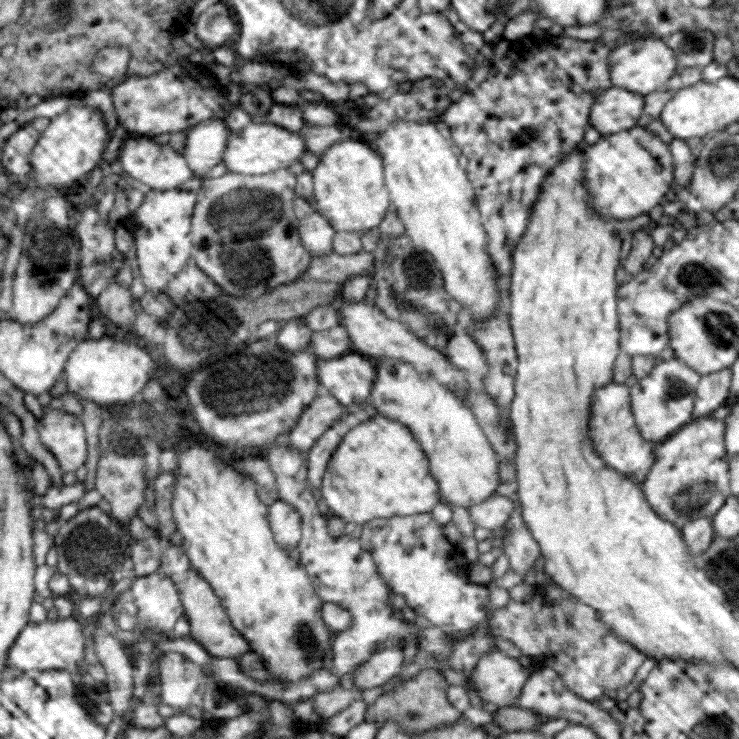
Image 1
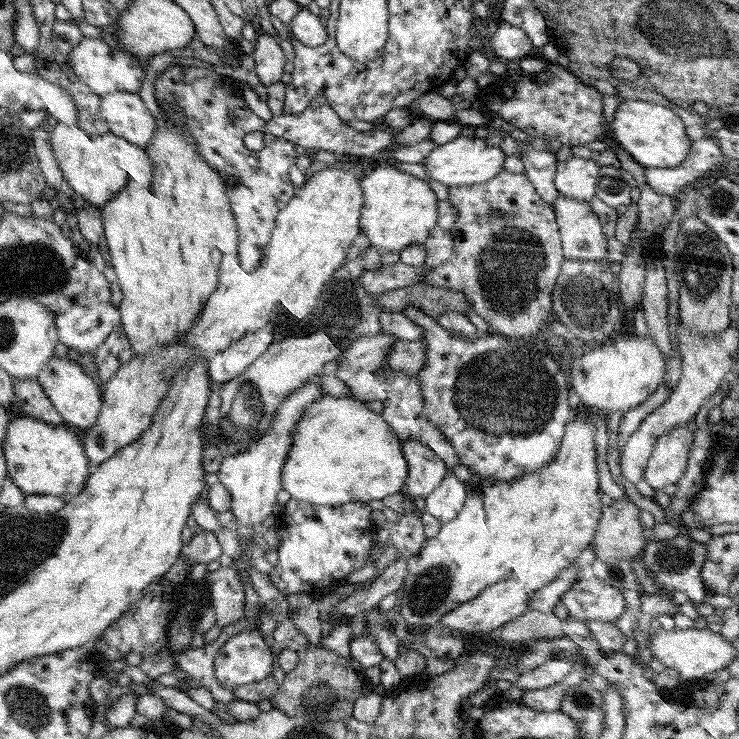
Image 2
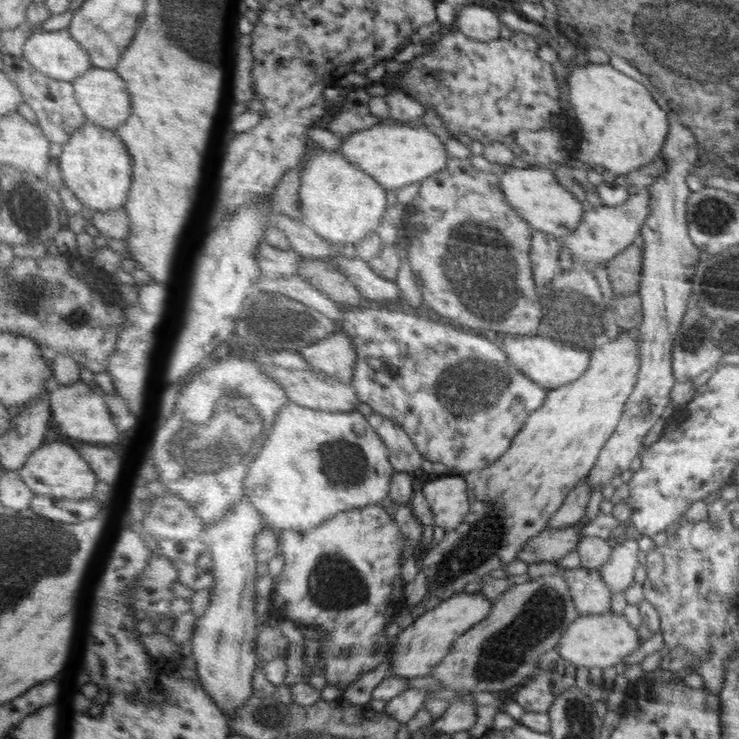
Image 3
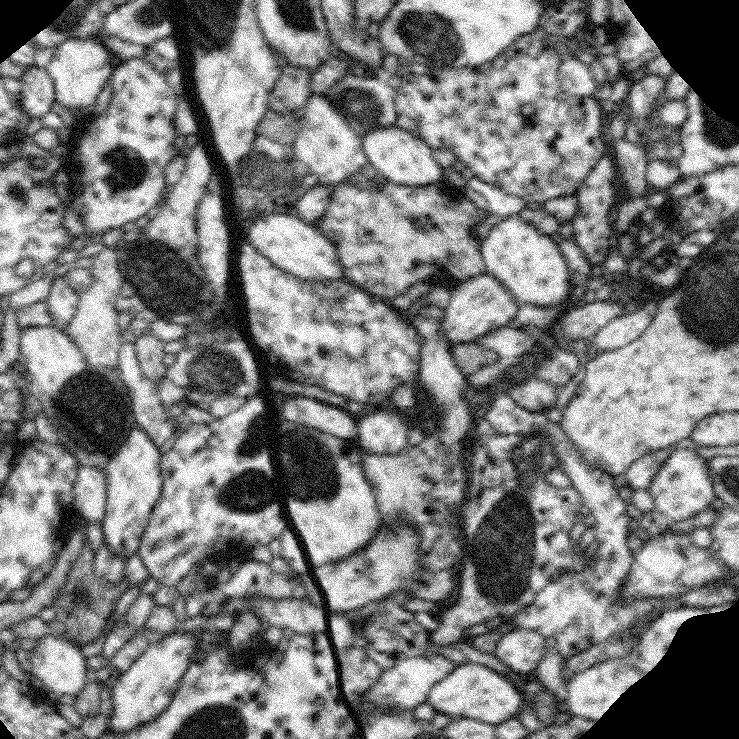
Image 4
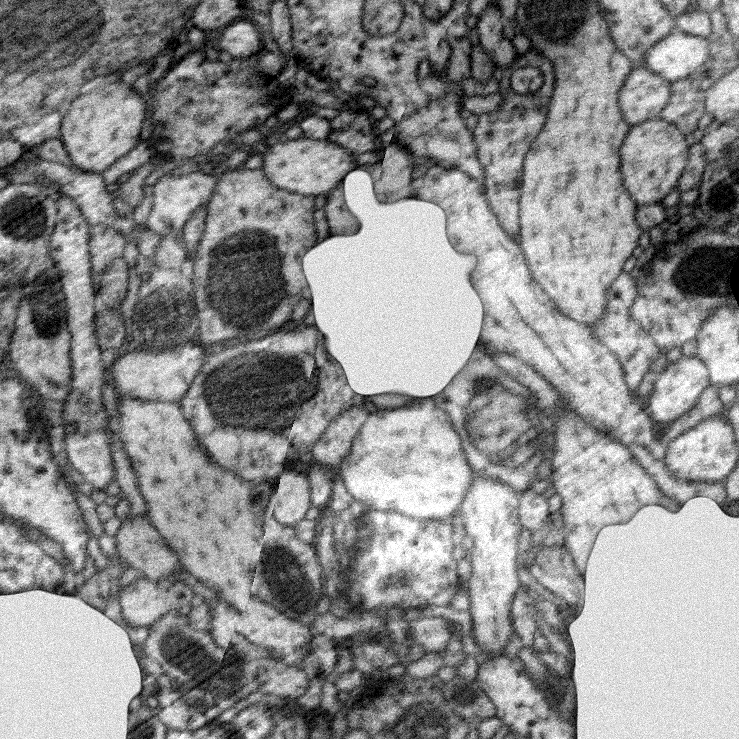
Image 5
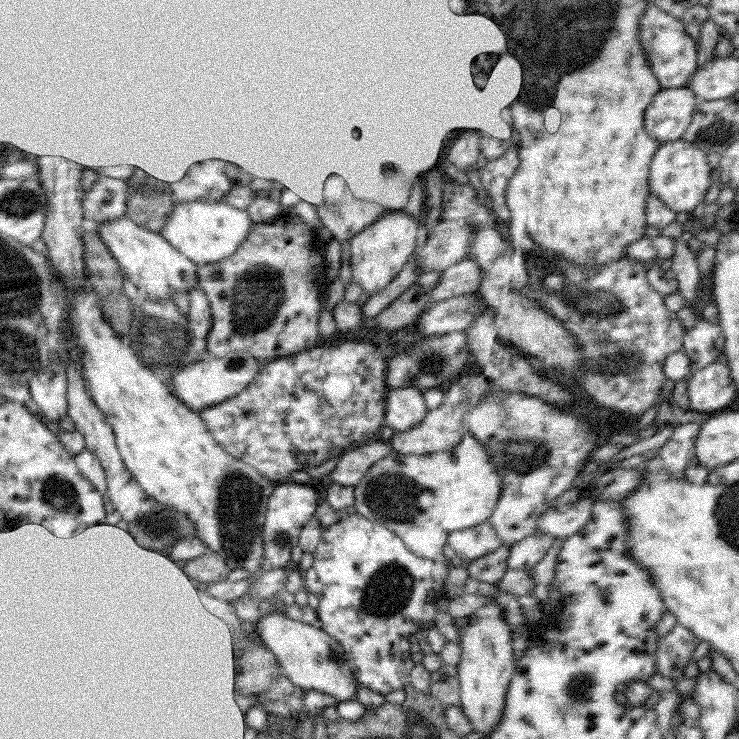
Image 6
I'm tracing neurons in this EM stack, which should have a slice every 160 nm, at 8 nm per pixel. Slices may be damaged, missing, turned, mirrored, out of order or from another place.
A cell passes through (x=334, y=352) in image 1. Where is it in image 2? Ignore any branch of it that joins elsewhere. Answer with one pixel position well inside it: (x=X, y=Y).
(x=407, y=356)

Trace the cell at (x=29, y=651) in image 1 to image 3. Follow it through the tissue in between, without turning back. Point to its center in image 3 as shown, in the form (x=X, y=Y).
(x=593, y=642)

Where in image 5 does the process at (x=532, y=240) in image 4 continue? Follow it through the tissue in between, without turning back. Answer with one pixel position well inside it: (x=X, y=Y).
(x=309, y=166)

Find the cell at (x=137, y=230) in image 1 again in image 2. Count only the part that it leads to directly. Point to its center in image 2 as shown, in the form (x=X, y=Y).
(x=581, y=237)

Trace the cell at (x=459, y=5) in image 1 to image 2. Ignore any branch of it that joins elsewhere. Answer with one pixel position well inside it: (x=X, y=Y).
(x=269, y=62)

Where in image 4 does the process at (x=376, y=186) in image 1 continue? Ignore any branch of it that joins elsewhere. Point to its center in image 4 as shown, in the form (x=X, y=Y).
(x=480, y=305)

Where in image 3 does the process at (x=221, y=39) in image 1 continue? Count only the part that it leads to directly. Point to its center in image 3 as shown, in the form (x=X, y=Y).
(x=473, y=21)

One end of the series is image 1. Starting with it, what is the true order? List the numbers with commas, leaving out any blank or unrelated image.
1, 2, 5, 3, 6, 4

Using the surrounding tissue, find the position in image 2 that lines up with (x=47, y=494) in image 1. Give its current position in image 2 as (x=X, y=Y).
(x=703, y=513)

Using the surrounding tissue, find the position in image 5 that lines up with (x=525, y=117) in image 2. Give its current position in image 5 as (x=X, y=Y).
(x=214, y=117)

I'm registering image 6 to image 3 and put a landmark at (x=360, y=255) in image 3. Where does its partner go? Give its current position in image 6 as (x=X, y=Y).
(x=359, y=293)

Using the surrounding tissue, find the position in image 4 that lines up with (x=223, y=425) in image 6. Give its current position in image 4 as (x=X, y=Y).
(x=247, y=267)

